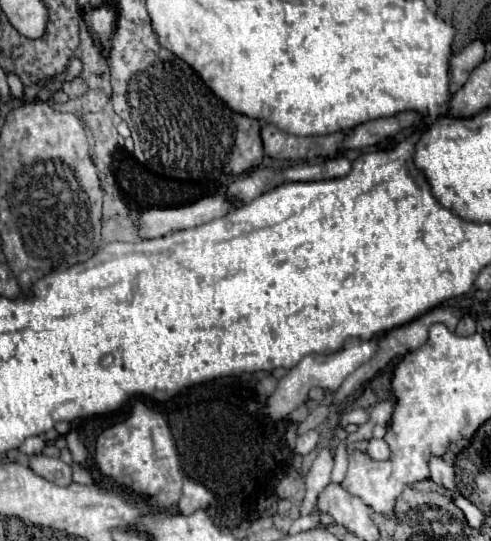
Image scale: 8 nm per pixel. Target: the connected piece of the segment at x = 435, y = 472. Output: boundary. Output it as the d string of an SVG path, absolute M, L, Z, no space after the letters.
M430 457L428 459L428 467L430 467L430 479L440 485L446 487L448 491L456 491L456 481L454 481L454 469L450 463L446 463L442 457Z

